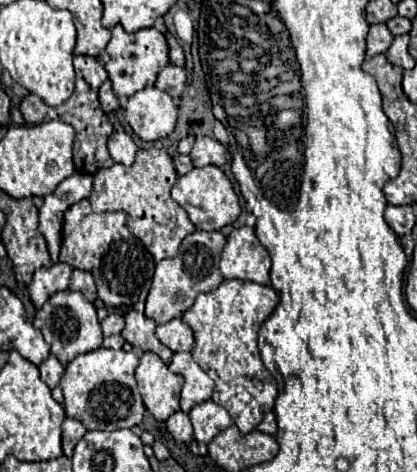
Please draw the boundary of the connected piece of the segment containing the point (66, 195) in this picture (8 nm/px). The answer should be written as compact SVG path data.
M75 172L69 178L65 178L53 194L45 198L45 204L39 210L39 232L47 240L47 248L51 254L51 262L59 262L59 250L61 250L61 224L63 224L63 212L89 196L91 192L91 174Z

